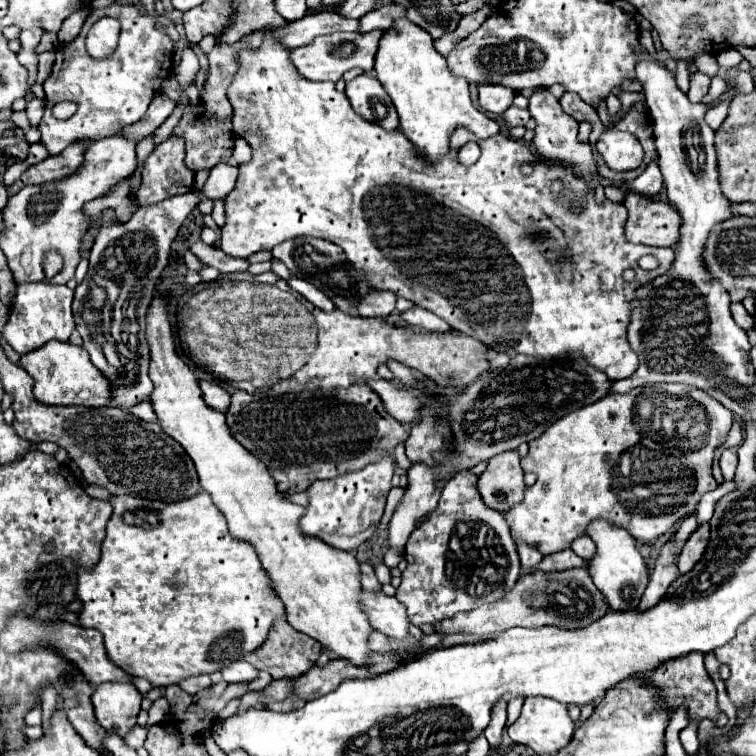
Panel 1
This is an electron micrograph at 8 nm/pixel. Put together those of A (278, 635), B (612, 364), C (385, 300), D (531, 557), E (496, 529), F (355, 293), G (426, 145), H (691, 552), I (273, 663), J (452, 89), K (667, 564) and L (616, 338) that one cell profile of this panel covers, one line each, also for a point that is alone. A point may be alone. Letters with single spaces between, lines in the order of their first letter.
A I
B L
C
D
E
F
G J
H
K

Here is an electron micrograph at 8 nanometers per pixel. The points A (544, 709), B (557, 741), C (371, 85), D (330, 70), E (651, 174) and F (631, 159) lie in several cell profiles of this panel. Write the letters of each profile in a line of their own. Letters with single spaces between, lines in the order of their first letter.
A B
C
D
E
F

